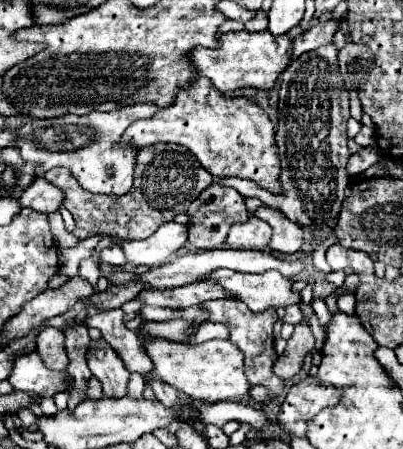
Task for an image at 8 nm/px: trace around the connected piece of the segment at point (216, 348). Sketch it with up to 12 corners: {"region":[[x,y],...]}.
{"region":[[151,339],[149,379],[217,403],[249,391],[227,339]]}

